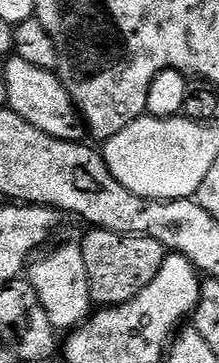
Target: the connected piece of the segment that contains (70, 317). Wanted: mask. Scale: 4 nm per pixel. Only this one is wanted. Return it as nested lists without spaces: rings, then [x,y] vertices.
[[[74,243],[56,247],[49,255],[43,255],[27,268],[26,278],[34,285],[34,293],[38,293],[38,301],[42,301],[42,309],[46,309],[52,328],[57,333],[71,333],[81,327],[94,311],[86,261],[82,261],[79,246]]]

